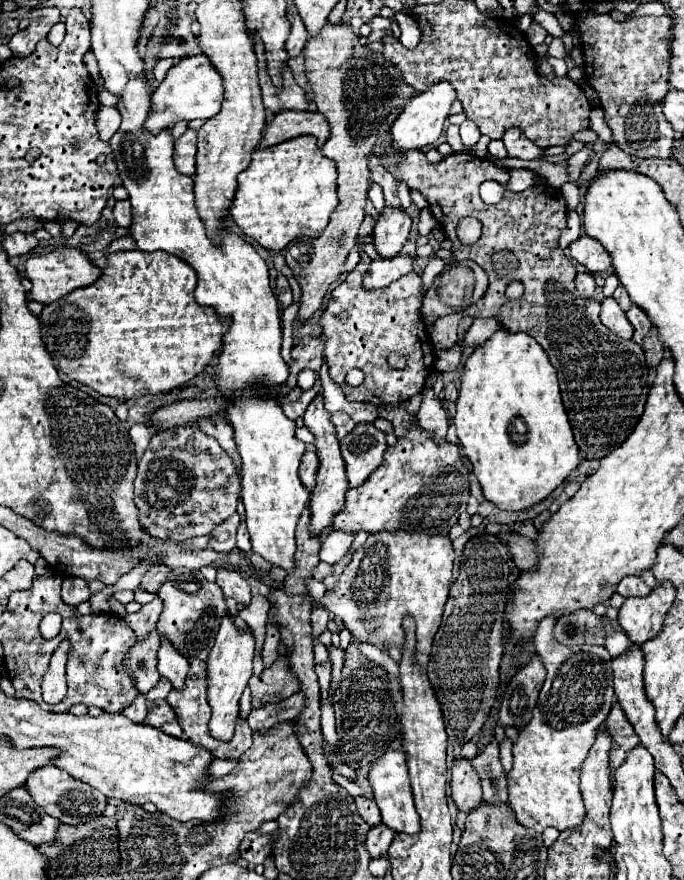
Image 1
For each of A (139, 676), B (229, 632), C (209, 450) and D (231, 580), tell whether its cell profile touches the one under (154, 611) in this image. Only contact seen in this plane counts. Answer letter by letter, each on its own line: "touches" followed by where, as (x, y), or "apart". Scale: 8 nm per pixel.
A: touches (147, 634)
B: apart
C: apart
D: apart

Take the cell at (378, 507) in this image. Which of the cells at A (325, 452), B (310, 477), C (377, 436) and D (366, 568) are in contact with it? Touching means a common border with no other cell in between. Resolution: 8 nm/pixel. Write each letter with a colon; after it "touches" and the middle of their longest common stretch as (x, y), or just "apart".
A: touches (341, 508)
B: apart
C: touches (373, 470)
D: touches (409, 532)

